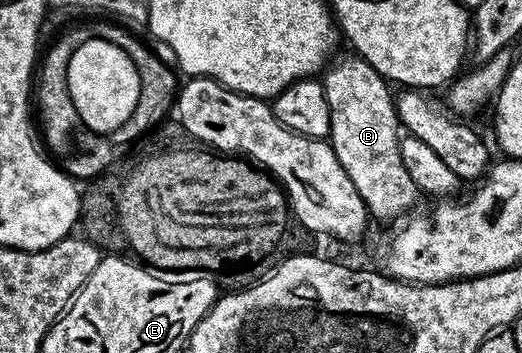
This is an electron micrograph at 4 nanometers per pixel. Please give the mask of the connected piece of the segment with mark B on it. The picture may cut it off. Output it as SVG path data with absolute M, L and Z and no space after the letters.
M349 55L333 60L323 70L322 84L326 103L330 107L330 131L328 137L342 171L350 175L350 183L362 195L369 214L376 217L399 219L413 208L418 198L414 179L402 163L400 139L402 126L396 115L394 93L389 82L370 63L361 57Z

